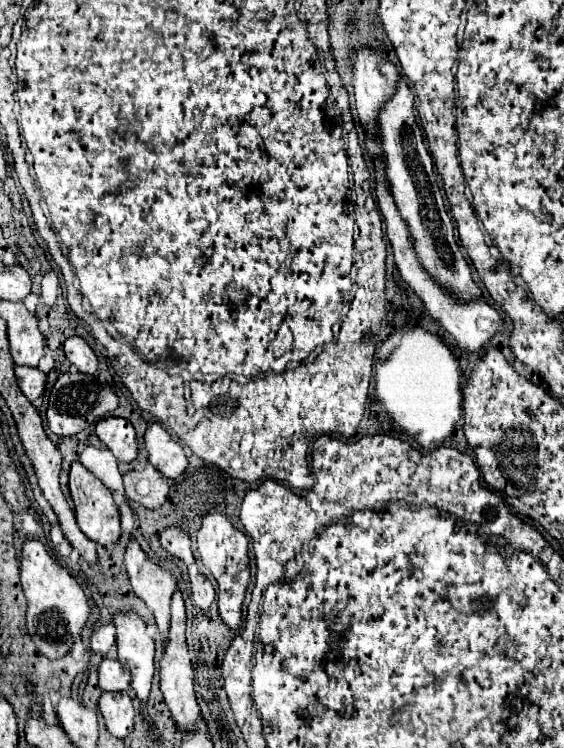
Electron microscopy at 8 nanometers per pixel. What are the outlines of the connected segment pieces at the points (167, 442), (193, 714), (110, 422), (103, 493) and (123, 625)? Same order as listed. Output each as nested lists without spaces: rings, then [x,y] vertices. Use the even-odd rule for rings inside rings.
[[[152,423],[144,433],[144,445],[148,451],[148,461],[168,479],[178,477],[188,461],[182,445],[172,439],[172,435],[158,423]]]
[[[176,589],[172,595],[172,623],[170,623],[170,633],[168,633],[168,643],[164,649],[164,655],[160,659],[160,689],[164,695],[164,701],[178,725],[180,731],[196,731],[196,727],[200,725],[200,707],[196,703],[194,697],[194,685],[192,685],[192,663],[190,663],[190,655],[188,655],[188,647],[186,647],[186,639],[184,639],[184,621],[186,621],[186,613],[184,613],[184,601],[180,591]]]
[[[104,417],[96,423],[96,435],[114,453],[114,457],[118,457],[118,461],[130,463],[136,459],[138,443],[130,421],[122,417]]]
[[[72,463],[70,469],[70,495],[72,501],[76,505],[76,519],[78,519],[78,527],[80,531],[92,539],[98,545],[110,545],[114,541],[118,541],[120,537],[120,511],[118,511],[118,503],[114,501],[112,491],[92,473],[88,471],[82,463]]]
[[[132,611],[114,615],[114,625],[118,661],[130,669],[130,689],[134,691],[136,701],[146,707],[154,677],[154,639],[150,637],[144,621]]]

